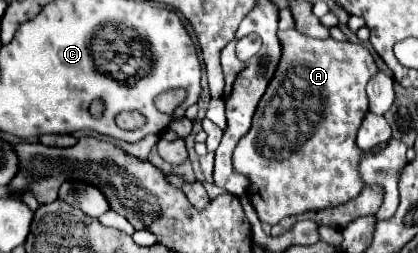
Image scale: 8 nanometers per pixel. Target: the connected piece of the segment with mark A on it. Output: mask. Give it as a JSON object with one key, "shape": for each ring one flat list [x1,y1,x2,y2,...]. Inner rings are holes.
{"shape":[[297,29,279,31,279,39,283,45,279,69,257,107,249,133,237,143,233,153,235,169,251,179,247,191,251,203,259,219,269,225,303,211,347,203,361,193,365,183,359,175,359,161,371,150,359,149,355,137,365,113,369,111,365,85,377,73,371,53,361,45,349,41,339,43,333,37,313,39]]}

